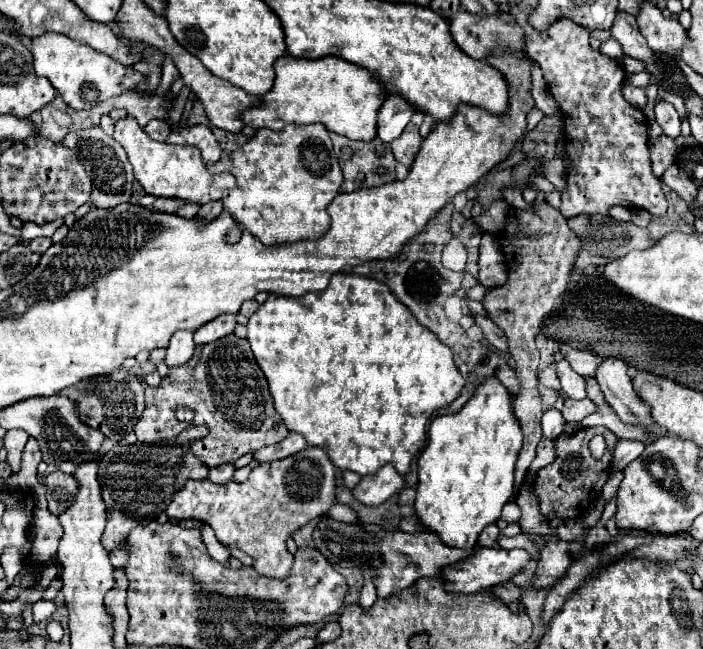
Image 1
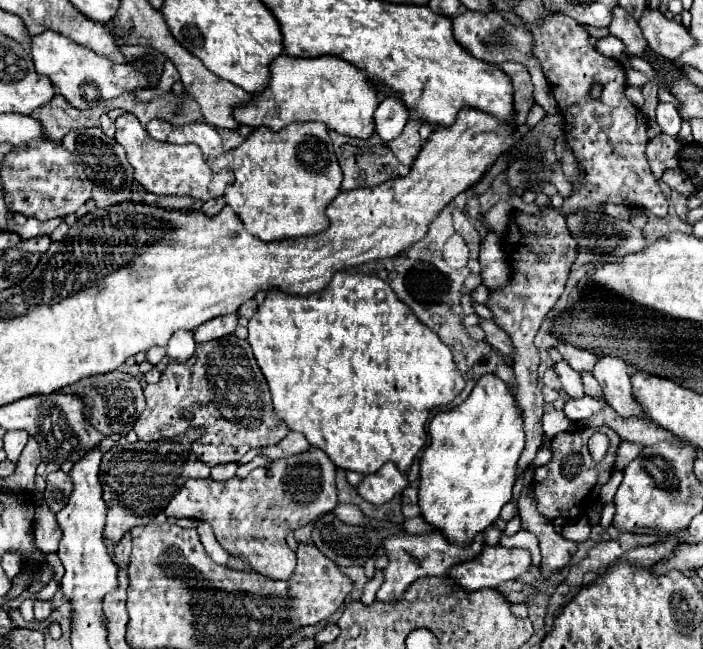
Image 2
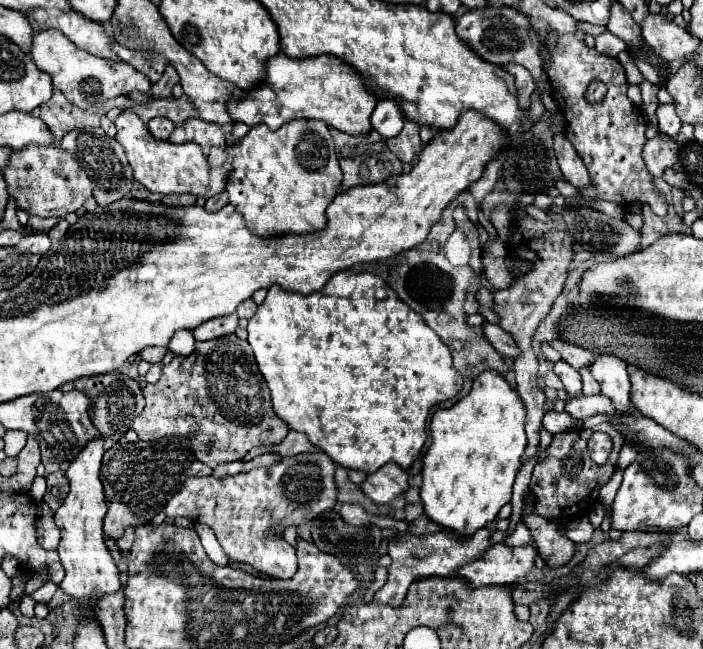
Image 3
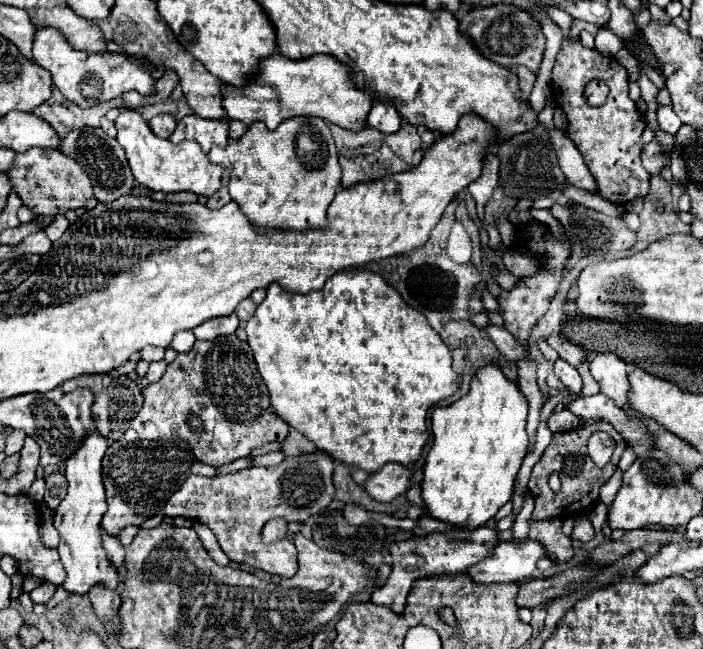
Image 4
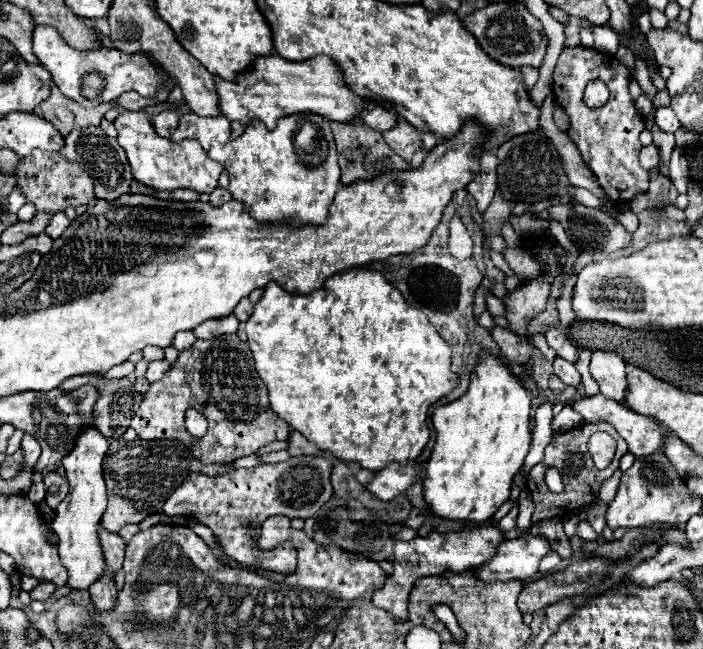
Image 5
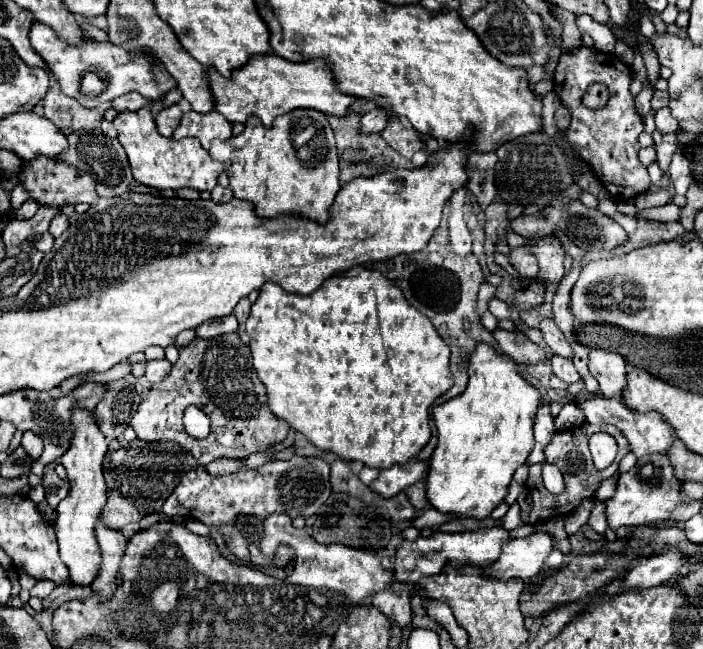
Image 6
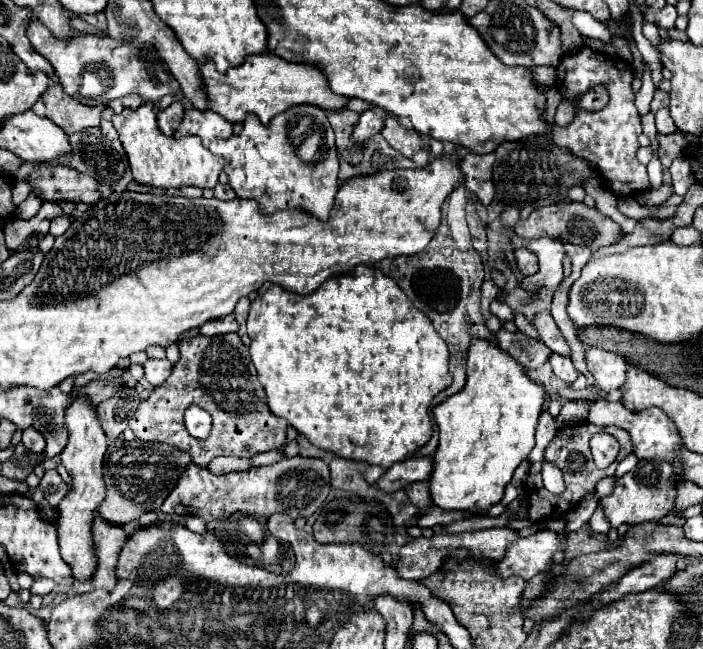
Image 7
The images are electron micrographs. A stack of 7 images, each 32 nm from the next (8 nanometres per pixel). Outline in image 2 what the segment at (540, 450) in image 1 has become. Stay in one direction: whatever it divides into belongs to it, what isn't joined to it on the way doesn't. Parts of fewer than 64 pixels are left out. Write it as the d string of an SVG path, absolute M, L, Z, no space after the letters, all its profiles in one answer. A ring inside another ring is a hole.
M544 442L544 444L542 444L542 448L538 450L538 454L536 454L534 462L532 462L532 468L544 466L544 464L548 464L550 460L552 460L552 450L550 450L550 442Z

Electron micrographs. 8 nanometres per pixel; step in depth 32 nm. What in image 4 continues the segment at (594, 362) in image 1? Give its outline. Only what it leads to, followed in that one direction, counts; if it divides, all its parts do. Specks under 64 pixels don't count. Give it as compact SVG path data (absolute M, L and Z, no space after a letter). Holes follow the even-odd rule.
M560 334L550 336L550 338L548 338L548 344L560 354L562 360L566 360L568 364L572 364L574 368L580 366L582 362L586 362L586 360L590 358L584 348L580 348L580 346L576 346L576 344L570 344L570 342L564 340Z

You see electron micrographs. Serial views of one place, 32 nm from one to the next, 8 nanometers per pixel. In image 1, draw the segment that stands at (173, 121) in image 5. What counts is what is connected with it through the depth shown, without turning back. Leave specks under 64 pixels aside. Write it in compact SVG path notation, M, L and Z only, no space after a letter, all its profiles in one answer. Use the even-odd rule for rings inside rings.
M152 120L144 126L144 132L152 138L152 140L158 140L158 142L166 142L168 134L170 134L170 126L164 122L164 120Z

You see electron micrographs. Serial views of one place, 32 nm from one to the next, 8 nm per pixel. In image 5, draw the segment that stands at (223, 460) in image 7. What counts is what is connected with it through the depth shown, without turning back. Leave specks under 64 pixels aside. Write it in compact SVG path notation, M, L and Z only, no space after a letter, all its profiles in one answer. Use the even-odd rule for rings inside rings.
M122 438L112 440L104 456L104 480L108 488L108 508L102 516L102 526L108 532L120 532L124 524L140 524L150 514L160 514L164 500L184 482L188 472L204 472L208 476L218 476L230 472L230 464L202 464L192 452L178 440L134 440L126 442Z

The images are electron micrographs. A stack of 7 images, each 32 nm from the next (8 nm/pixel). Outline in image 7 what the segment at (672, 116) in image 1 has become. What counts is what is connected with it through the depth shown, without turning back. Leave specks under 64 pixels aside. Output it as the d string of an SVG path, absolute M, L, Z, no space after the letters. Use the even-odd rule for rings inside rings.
M668 108L656 112L656 128L658 128L660 134L672 134L672 132L678 130L672 116L670 116L670 112L668 112Z

